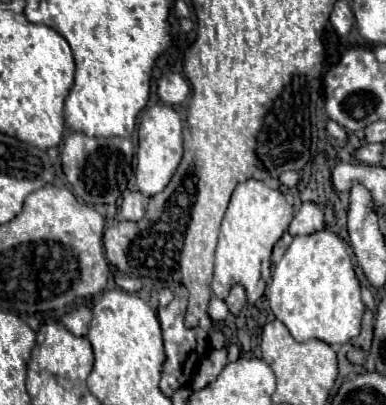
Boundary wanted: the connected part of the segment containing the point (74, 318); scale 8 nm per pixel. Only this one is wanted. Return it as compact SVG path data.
M79 308L73 310L69 314L63 314L61 324L75 336L87 336L89 330L89 322L91 322L91 310L89 308Z

